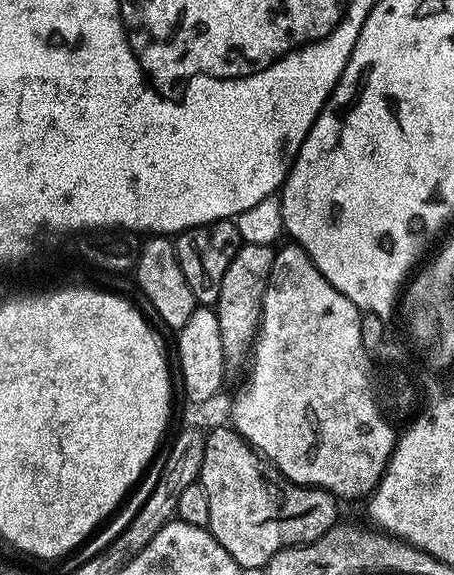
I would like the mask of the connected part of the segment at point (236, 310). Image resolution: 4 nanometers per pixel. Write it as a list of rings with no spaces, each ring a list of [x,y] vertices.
[[[243,244],[236,252],[228,272],[224,272],[224,284],[220,284],[220,296],[216,303],[220,320],[220,340],[224,344],[227,367],[234,368],[247,361],[258,337],[258,325],[262,322],[262,301],[270,279],[275,251],[264,244]]]

